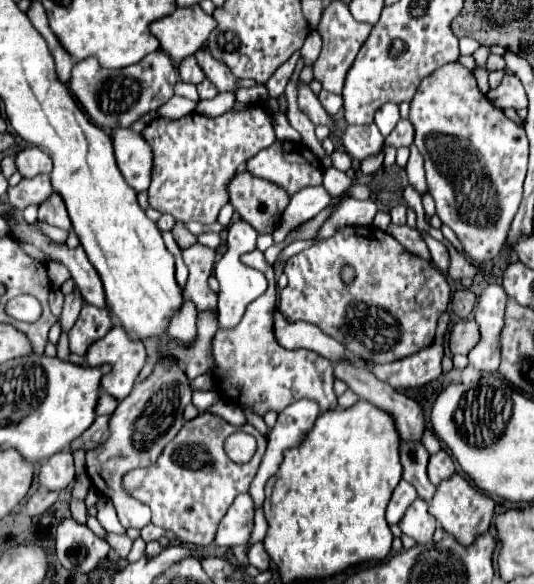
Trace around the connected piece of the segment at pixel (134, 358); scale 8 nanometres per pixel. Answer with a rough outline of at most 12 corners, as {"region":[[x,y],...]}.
{"region":[[122,326],[88,348],[88,366],[112,366],[102,382],[120,402],[146,362]]}

